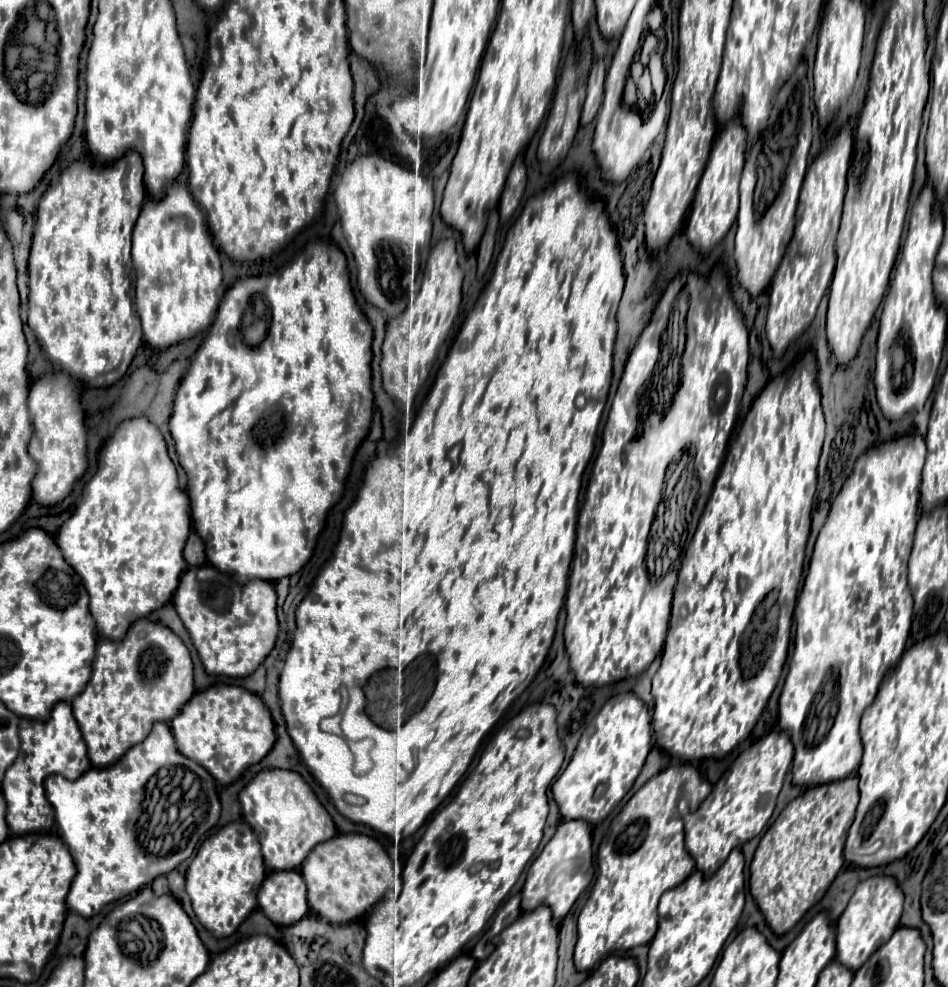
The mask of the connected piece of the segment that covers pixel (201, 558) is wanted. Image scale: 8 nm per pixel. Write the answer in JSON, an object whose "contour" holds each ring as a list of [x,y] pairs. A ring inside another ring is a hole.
{"contour":[[[192,530],[184,548],[184,558],[188,566],[202,566],[206,564],[206,552],[204,552],[204,542],[200,542],[200,536]]]}

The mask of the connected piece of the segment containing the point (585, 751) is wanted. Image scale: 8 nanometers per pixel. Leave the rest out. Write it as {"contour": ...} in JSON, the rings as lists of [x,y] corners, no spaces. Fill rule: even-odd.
{"contour":[[[632,692],[612,696],[600,708],[590,728],[584,730],[568,768],[552,786],[552,794],[566,820],[582,818],[590,824],[598,824],[612,812],[632,788],[652,748],[654,738],[650,722],[652,718],[646,704]]]}

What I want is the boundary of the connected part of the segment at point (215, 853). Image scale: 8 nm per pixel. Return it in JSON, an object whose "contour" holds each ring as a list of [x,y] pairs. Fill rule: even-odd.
{"contour":[[[236,820],[222,826],[216,834],[204,840],[186,872],[186,892],[200,924],[216,938],[230,936],[258,906],[256,892],[264,876],[266,866],[260,854],[260,842],[256,842],[256,834],[248,830],[248,822]]]}

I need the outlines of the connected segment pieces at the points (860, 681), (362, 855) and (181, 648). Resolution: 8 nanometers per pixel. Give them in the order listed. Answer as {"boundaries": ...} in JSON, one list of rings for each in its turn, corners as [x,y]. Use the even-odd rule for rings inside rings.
{"boundaries":[[[[918,434],[896,436],[868,448],[856,460],[848,482],[844,482],[840,494],[832,502],[828,518],[816,538],[808,574],[794,610],[794,654],[782,688],[778,718],[780,728],[790,732],[794,742],[796,754],[792,772],[794,784],[798,786],[810,788],[816,784],[842,780],[858,770],[862,758],[862,742],[858,734],[860,716],[872,704],[884,674],[900,660],[906,648],[912,625],[912,594],[906,584],[906,562],[918,520],[920,474],[924,458],[926,444]],[[826,674],[830,676],[830,682],[834,682],[832,690],[824,688]]],[[[340,834],[328,842],[320,842],[304,860],[300,874],[308,888],[310,910],[336,924],[360,918],[386,890],[391,890],[396,898],[402,890],[402,878],[392,878],[392,860],[384,846],[366,834]]],[[[138,618],[132,622],[132,630],[120,642],[108,642],[108,638],[98,640],[96,658],[92,664],[92,678],[86,688],[72,698],[74,718],[80,726],[84,742],[88,746],[88,756],[92,766],[106,768],[122,758],[122,754],[134,744],[142,742],[154,722],[170,720],[178,714],[178,710],[192,698],[194,682],[192,682],[192,658],[180,636],[176,636],[162,622],[152,622],[148,618]]]]}

